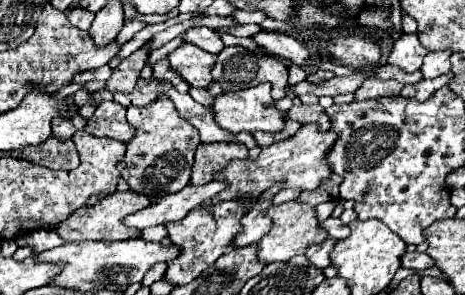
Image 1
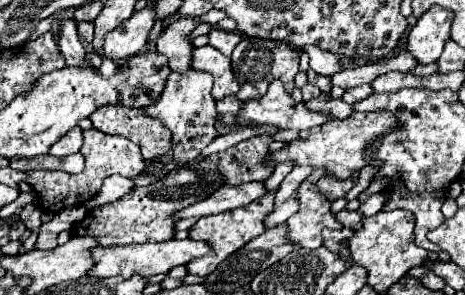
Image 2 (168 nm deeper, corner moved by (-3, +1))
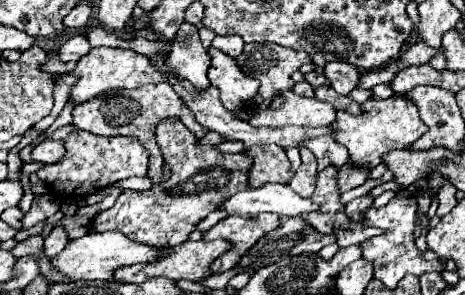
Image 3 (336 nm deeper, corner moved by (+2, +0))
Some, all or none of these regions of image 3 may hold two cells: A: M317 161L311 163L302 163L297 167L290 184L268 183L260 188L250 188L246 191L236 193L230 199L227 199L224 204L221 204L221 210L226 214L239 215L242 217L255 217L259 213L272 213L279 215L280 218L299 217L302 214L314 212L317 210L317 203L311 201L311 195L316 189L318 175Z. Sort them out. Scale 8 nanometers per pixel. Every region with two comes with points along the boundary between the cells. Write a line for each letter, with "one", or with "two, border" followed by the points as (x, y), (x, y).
A: two, border (288, 185), (302, 196), (310, 198)

